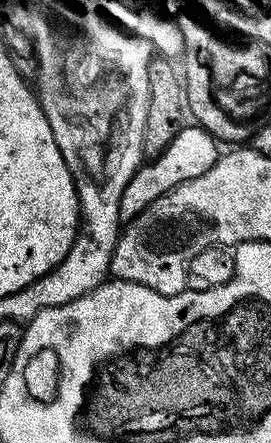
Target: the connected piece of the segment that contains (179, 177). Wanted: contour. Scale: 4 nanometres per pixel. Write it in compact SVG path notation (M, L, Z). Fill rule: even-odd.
M199 125L188 126L181 126L180 132L171 141L163 144L161 151L164 152L157 159L149 158L133 173L130 183L126 185L125 193L122 194L121 220L129 221L138 217L147 206L168 191L172 191L180 183L190 181L194 177L202 177L220 158L222 151L214 136Z

